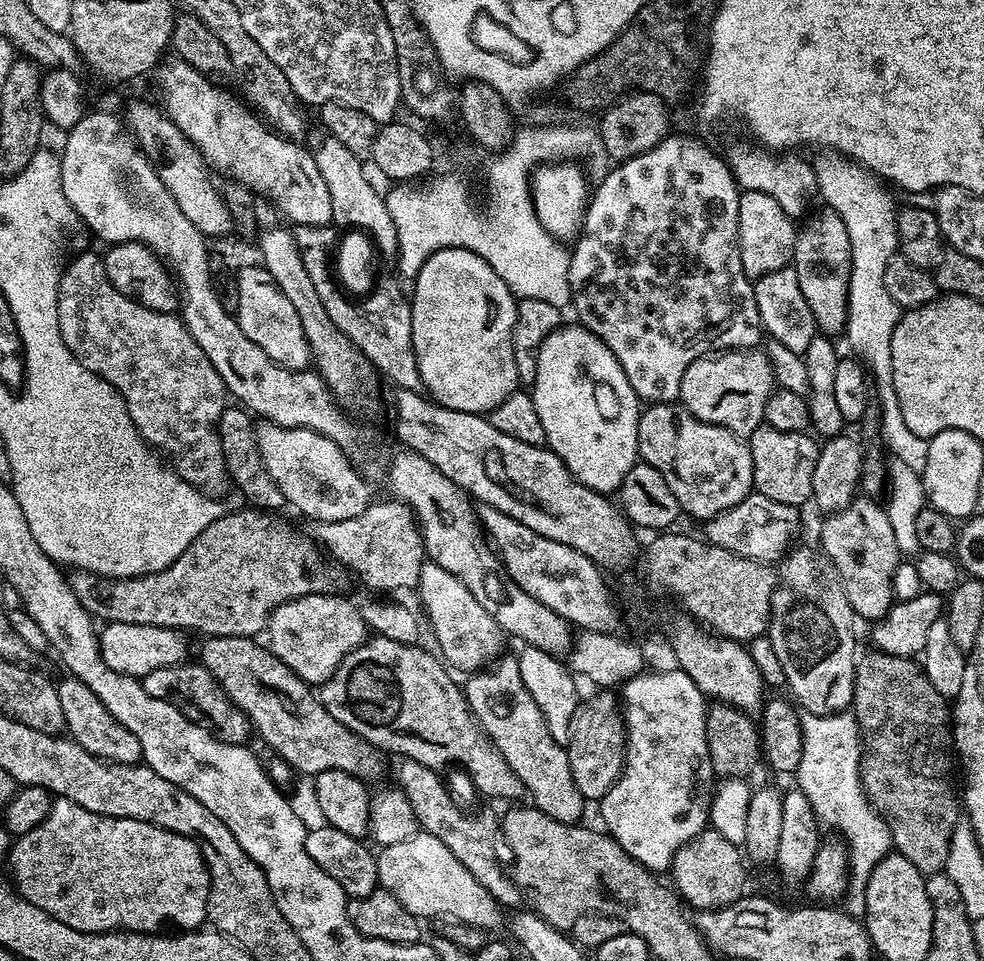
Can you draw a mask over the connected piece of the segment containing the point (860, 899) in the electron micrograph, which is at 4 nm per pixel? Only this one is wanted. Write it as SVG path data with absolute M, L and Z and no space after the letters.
M848 710L835 712L829 716L801 715L800 733L802 734L802 762L794 773L795 783L806 794L806 798L810 798L810 806L814 806L814 814L820 818L821 825L825 829L837 828L841 832L839 835L848 849L848 867L850 869L846 908L853 914L863 913L864 891L868 876L874 870L876 863L893 851L893 847L890 826L885 822L883 816L873 808L860 781L862 733L856 724L855 715Z

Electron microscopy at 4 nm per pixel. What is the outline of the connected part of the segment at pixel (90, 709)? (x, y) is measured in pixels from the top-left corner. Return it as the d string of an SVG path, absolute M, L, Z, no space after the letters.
M64 678L56 684L58 690L58 702L62 702L62 714L64 715L64 727L67 735L82 746L82 750L90 750L98 758L108 761L110 764L139 764L143 761L142 742L98 702L98 694L86 686L86 682Z

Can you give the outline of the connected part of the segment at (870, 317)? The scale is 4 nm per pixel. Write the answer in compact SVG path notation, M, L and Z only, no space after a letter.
M824 150L814 160L816 187L819 199L833 208L846 226L850 238L850 274L848 290L848 319L846 335L853 353L866 365L874 381L874 396L880 399L880 430L888 443L891 459L910 466L910 470L921 473L926 467L928 440L914 434L902 418L898 406L898 394L892 385L892 359L890 342L894 338L894 326L898 326L902 309L890 298L886 290L886 266L897 255L900 234L896 225L897 209L884 190L875 172L869 172L855 160L841 156L839 152Z

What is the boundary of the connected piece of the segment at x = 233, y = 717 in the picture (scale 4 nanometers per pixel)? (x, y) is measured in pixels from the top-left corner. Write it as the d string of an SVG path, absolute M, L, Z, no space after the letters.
M199 662L162 666L162 670L153 670L152 673L143 676L142 683L146 694L154 694L154 698L170 702L175 708L182 710L186 718L201 724L222 742L244 744L253 735L254 729L248 715L224 693L220 683L210 674L210 670L206 670Z

